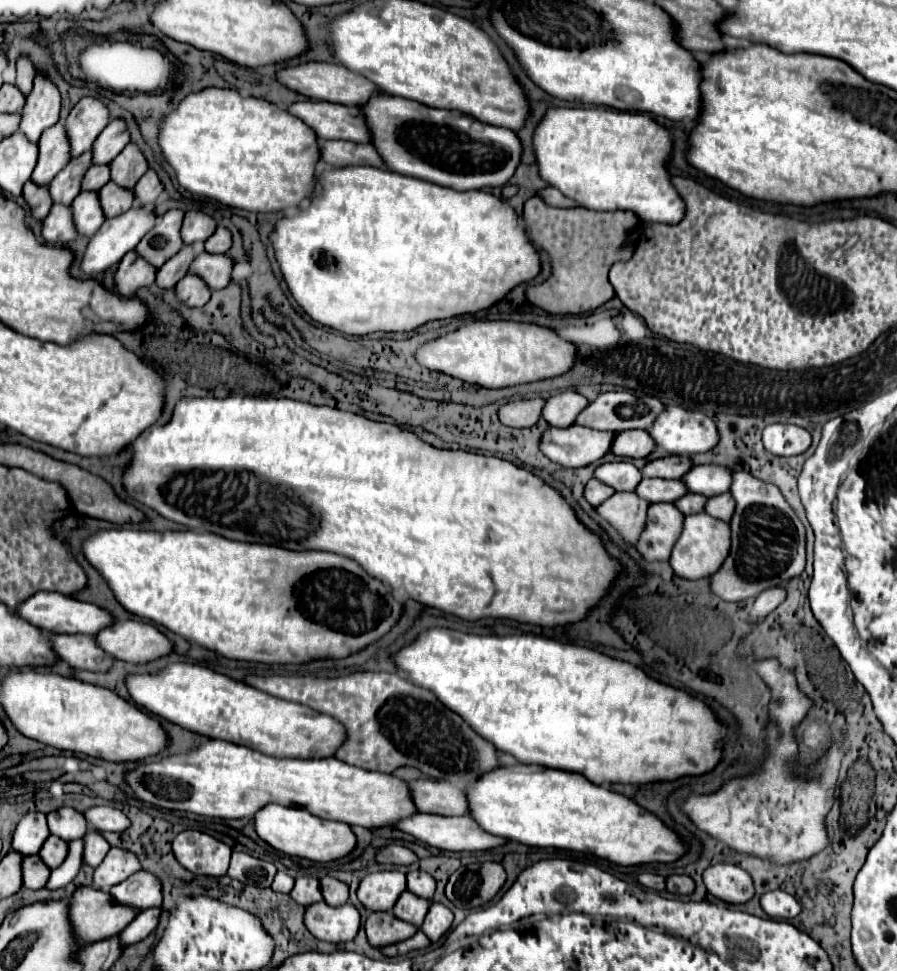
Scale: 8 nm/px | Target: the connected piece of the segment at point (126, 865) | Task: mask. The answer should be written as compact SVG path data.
M111 848L105 856L105 860L95 868L93 874L93 888L109 892L111 886L123 882L131 874L141 870L141 864L133 852L121 850L121 848Z

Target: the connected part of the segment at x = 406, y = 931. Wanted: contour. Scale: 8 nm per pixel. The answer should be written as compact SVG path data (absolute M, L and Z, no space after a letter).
M371 912L365 922L365 932L369 944L381 948L387 944L407 940L417 932L417 928L409 922L397 920L397 916L393 916L391 912Z

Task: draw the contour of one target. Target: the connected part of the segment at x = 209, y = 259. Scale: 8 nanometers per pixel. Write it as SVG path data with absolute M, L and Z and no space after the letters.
M201 252L193 258L189 274L199 276L209 286L209 290L221 290L231 282L231 266L233 260L225 254Z

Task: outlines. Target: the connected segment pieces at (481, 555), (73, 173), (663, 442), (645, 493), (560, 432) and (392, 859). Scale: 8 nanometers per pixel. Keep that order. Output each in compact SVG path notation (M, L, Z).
M179 398L173 416L165 426L155 426L147 438L137 438L133 442L131 464L123 470L121 484L125 492L137 502L145 504L167 520L173 520L199 532L213 532L231 540L271 544L289 550L325 550L349 556L351 560L357 560L357 564L361 564L361 568L365 568L369 576L381 580L383 584L391 588L403 588L413 600L431 608L439 608L447 614L455 614L463 620L511 618L539 626L563 626L565 622L575 622L577 618L583 618L591 604L597 602L603 592L607 592L619 572L619 562L609 558L601 546L601 540L577 522L571 506L551 486L543 484L527 470L493 456L479 456L477 453L461 450L439 450L419 440L413 432L403 430L395 424L373 422L353 412L341 412L329 406L313 406L309 402L289 398Z
M91 152L81 154L79 158L73 158L49 184L49 194L53 204L65 204L69 206L73 198L81 192L81 178L91 166Z
M673 404L665 406L665 412L647 430L657 448L677 456L707 452L719 440L715 422L709 416Z
M643 478L635 494L649 502L675 502L683 494L687 494L687 488L681 480L661 480L661 478Z
M577 424L569 428L549 426L541 436L539 450L555 464L581 468L597 462L609 450L613 436L613 432L601 432Z
M389 844L389 846L381 846L377 850L375 860L381 862L381 864L411 864L411 862L417 860L417 856L405 846Z

